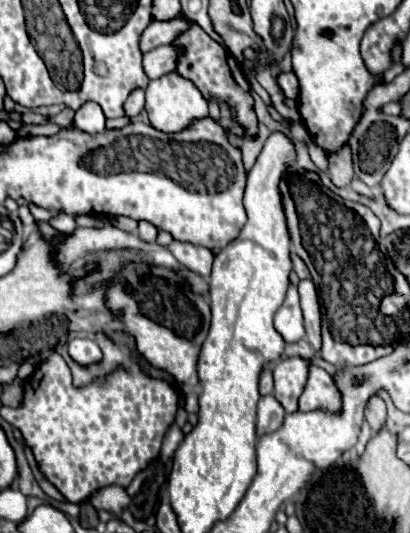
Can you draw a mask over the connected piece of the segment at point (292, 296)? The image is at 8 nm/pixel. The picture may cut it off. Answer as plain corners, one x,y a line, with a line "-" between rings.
290,286
288,288
286,300
284,300
284,304
278,308
278,312
274,316
274,328
280,332
280,336
288,344
298,342
298,340
302,340
306,336
296,286

